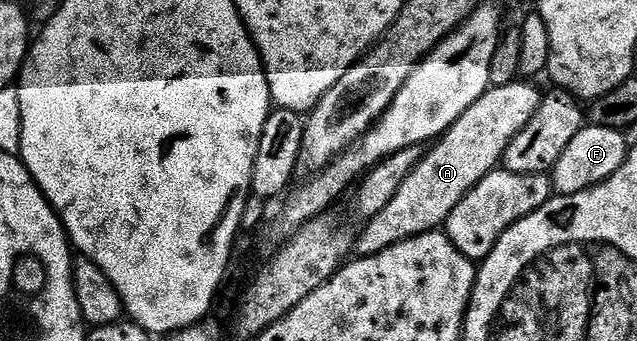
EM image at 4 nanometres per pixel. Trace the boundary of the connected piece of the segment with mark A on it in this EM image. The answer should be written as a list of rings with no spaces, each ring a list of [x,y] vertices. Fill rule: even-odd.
[[[514,82],[509,85],[499,85],[497,87],[490,87],[487,92],[483,94],[481,98],[473,106],[466,110],[466,112],[449,128],[445,131],[444,136],[440,137],[440,140],[433,146],[435,147],[430,153],[427,152],[423,157],[417,167],[410,173],[407,179],[402,182],[402,186],[400,186],[395,198],[391,200],[391,204],[385,208],[384,211],[377,213],[374,217],[368,219],[368,222],[365,230],[362,232],[361,236],[358,235],[357,238],[357,250],[361,256],[373,256],[375,253],[381,253],[385,249],[389,249],[391,245],[397,244],[399,241],[409,240],[411,237],[422,236],[422,234],[426,232],[436,231],[439,227],[444,225],[445,220],[451,214],[451,210],[455,210],[455,206],[459,206],[459,202],[461,199],[466,196],[471,189],[477,185],[487,174],[491,174],[495,171],[495,169],[504,161],[505,151],[507,150],[509,144],[514,140],[516,136],[523,129],[526,128],[527,125],[531,122],[535,113],[541,108],[543,103],[543,92],[540,92],[539,89],[536,88],[536,83],[533,82],[525,82],[529,84],[521,84],[521,82]]]

